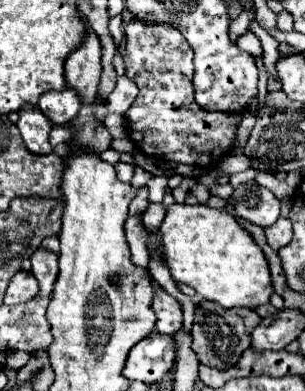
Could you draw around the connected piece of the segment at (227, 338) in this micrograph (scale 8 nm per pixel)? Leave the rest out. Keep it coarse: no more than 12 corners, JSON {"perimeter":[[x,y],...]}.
{"perimeter":[[201,301],[191,329],[205,365],[231,367],[261,317]]}

